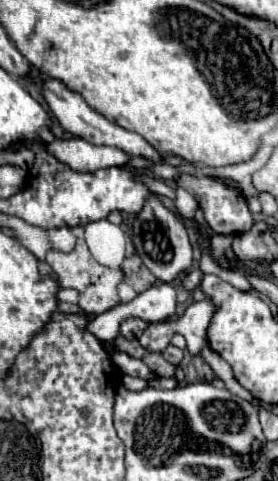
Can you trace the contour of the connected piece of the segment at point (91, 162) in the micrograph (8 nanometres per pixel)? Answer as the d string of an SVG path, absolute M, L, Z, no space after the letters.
M81 138L47 142L45 150L49 150L53 156L57 156L57 160L69 164L73 170L79 170L79 172L93 172L99 168L125 166L131 160L131 156L125 156L125 152L121 152L119 148L95 146Z

